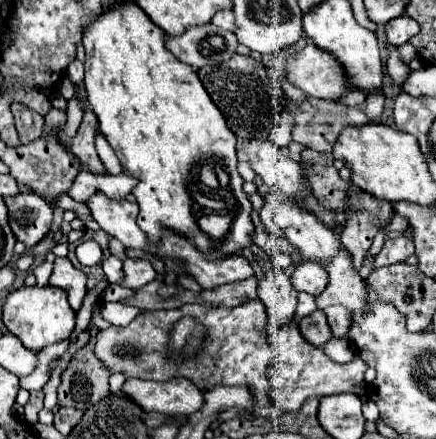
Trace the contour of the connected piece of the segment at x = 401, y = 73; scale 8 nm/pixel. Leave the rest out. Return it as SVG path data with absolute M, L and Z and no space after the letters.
M399 51L390 52L386 67L388 75L399 86L406 80L410 72L410 68L403 62Z

